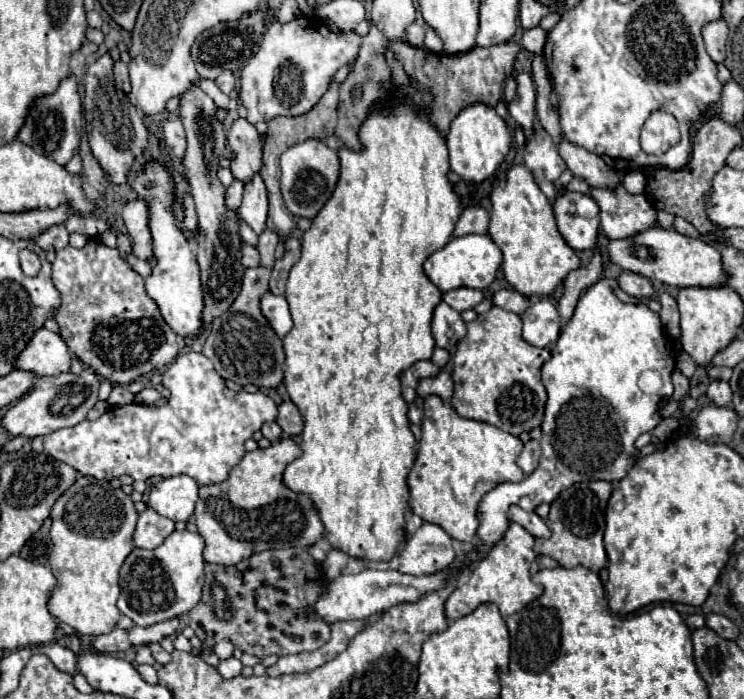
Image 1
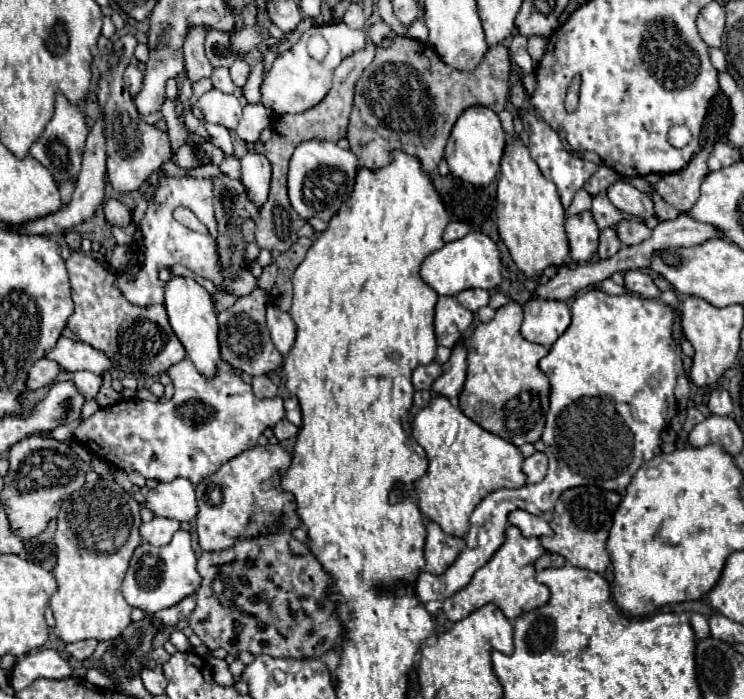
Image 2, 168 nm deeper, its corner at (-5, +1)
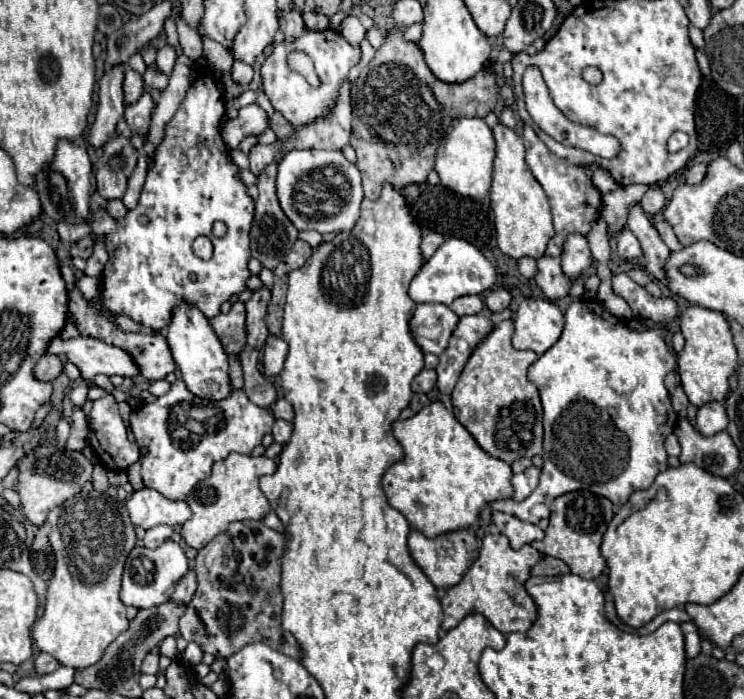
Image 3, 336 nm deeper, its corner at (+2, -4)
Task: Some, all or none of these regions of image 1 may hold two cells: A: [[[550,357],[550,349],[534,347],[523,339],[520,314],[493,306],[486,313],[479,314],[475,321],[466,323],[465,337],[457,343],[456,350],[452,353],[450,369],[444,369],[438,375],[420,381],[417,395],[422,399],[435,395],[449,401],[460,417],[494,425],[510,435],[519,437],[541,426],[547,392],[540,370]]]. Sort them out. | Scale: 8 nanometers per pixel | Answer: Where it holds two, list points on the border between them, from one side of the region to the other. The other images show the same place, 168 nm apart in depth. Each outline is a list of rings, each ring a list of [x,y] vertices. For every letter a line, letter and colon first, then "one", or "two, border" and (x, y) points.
A: two, border (450, 368), (453, 392), (449, 401)

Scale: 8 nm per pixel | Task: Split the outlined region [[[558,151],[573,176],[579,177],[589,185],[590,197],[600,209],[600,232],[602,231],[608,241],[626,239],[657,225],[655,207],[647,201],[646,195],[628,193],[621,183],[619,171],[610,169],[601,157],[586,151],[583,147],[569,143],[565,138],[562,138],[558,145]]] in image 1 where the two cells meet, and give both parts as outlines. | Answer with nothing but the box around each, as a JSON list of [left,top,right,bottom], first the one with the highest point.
[[558,138,620,189],[590,183,657,241]]

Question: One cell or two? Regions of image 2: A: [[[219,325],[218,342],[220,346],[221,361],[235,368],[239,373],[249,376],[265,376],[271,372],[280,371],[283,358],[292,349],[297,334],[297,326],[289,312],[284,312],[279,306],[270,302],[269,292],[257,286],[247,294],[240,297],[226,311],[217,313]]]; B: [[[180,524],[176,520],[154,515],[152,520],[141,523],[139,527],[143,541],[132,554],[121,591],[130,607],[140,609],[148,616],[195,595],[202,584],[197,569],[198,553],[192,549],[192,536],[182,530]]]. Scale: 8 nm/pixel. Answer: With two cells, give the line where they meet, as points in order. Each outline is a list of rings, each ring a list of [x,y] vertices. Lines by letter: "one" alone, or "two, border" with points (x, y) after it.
A: two, border (270, 302), (266, 305), (265, 309), (269, 336), (275, 347), (284, 355)
B: two, border (180, 529), (164, 545), (157, 546), (143, 541)

